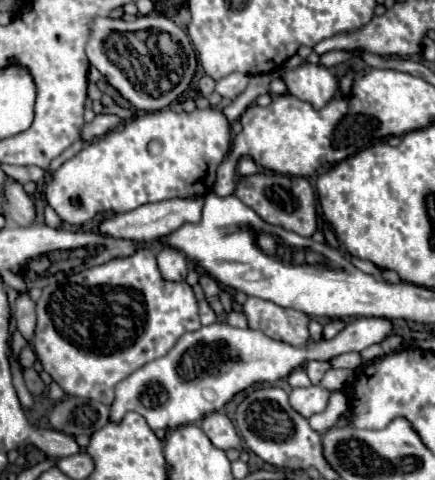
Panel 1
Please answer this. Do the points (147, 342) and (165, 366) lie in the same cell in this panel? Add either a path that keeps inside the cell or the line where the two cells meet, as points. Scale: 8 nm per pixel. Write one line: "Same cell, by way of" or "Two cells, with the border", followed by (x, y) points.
Two cells, with the border (110, 407), (114, 403), (115, 388), (120, 381), (132, 375), (139, 368), (144, 367), (146, 363), (166, 355), (182, 335), (197, 331), (201, 326)

